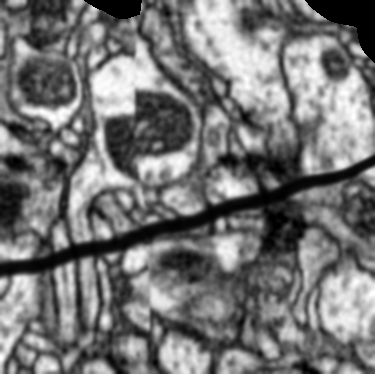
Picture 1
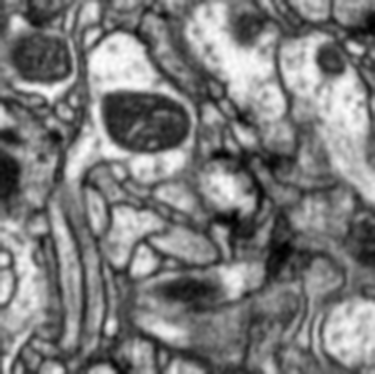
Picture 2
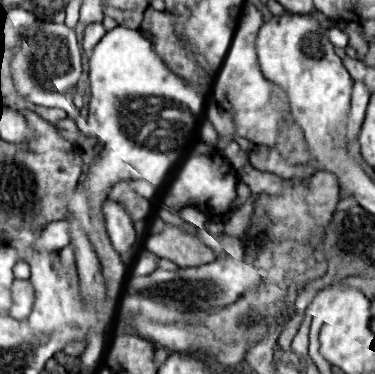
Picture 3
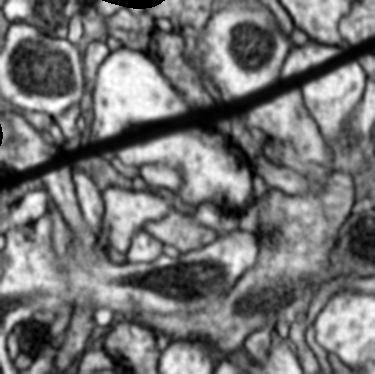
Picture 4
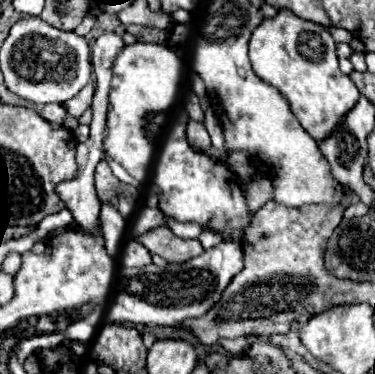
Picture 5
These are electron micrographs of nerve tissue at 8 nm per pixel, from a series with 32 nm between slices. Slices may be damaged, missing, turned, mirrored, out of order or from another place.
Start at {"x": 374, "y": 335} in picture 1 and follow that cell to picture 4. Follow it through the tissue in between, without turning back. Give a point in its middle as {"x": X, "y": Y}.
{"x": 351, "y": 327}

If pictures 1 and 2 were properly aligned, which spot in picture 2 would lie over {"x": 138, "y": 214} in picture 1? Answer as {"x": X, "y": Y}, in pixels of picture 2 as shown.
{"x": 132, "y": 184}

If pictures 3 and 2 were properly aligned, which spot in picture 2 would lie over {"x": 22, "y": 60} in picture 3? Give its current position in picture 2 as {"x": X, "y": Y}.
{"x": 3, "y": 48}

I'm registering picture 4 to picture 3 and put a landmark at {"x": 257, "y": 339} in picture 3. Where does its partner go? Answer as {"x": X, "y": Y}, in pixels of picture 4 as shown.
{"x": 256, "y": 326}

